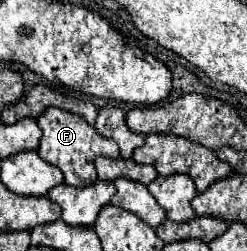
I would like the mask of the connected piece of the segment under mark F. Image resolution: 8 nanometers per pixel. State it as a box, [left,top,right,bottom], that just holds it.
[37,108,119,186]

